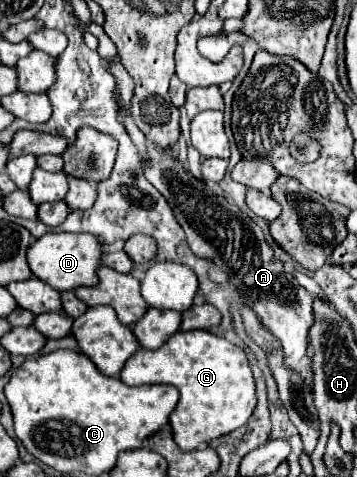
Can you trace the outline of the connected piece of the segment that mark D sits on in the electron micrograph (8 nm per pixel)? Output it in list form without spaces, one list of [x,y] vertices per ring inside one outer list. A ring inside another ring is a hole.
[[[46,233],[28,249],[28,265],[32,273],[58,291],[98,285],[98,267],[102,261],[102,245],[92,233]]]

